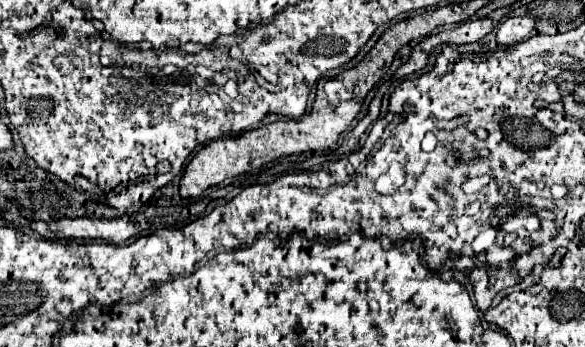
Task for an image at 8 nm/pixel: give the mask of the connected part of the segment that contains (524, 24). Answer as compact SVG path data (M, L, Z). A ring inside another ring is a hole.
M521 16L521 18L509 18L505 20L499 30L497 30L497 42L503 46L511 46L511 44L519 44L523 42L535 28L535 20L529 16Z

